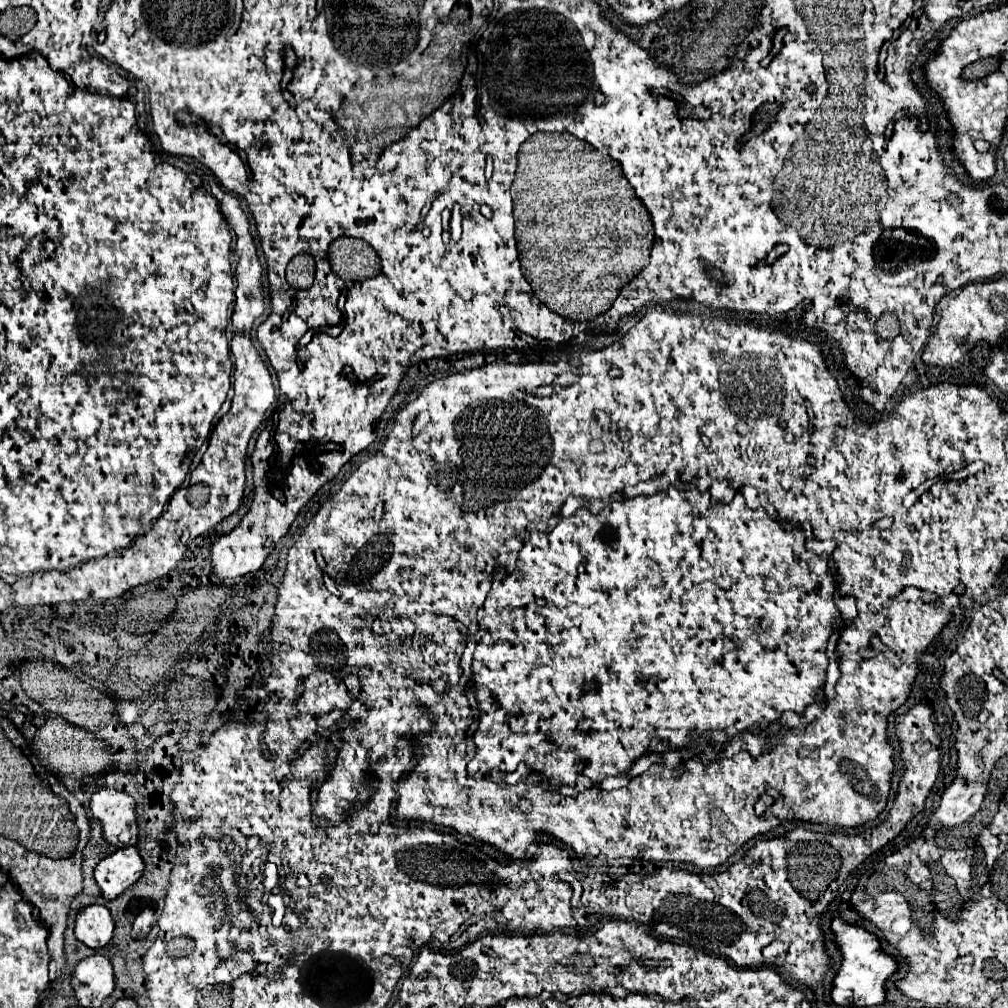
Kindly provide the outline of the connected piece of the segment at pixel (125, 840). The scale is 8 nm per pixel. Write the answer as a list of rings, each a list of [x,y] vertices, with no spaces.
[[[97,789],[89,801],[91,815],[101,823],[103,839],[121,849],[135,845],[137,823],[135,823],[135,801],[115,789]]]

